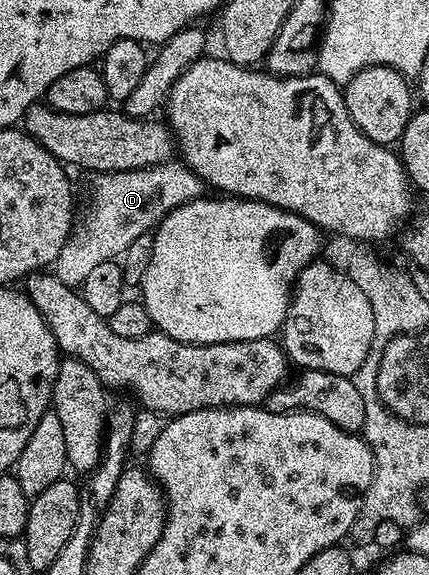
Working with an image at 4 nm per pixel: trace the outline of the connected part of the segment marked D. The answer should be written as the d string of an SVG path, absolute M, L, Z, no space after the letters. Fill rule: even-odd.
M179 161L158 163L132 171L105 171L96 174L94 179L87 212L84 215L82 212L71 238L53 264L53 273L65 281L65 285L73 288L78 288L85 277L89 277L89 272L96 265L101 265L101 261L118 260L125 249L133 245L133 241L154 232L170 211L200 198L205 190L199 175Z

